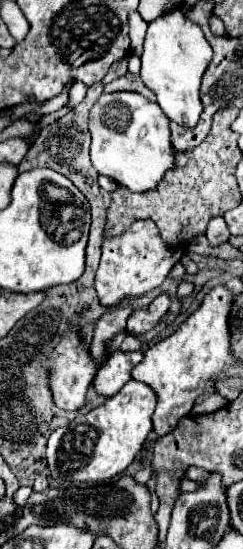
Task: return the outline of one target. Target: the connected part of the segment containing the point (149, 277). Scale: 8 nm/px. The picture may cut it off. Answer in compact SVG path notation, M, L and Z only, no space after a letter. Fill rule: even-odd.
M135 221L117 237L103 237L101 263L95 277L95 291L103 307L117 305L123 297L133 297L159 287L169 275L171 267L181 259L181 251L171 251L153 221Z

